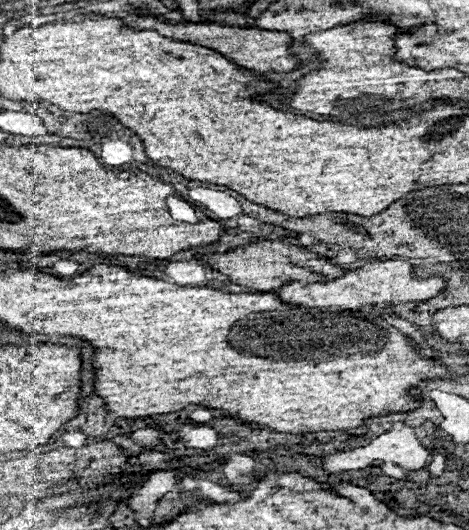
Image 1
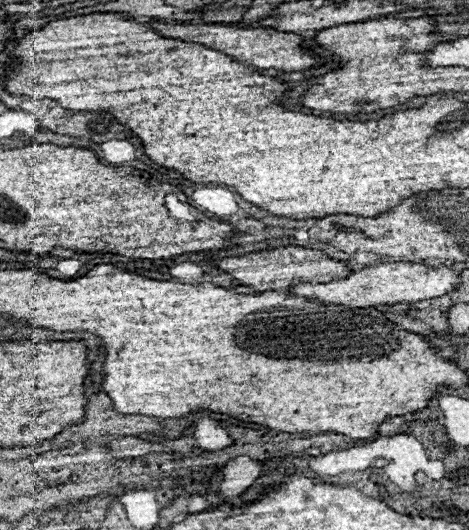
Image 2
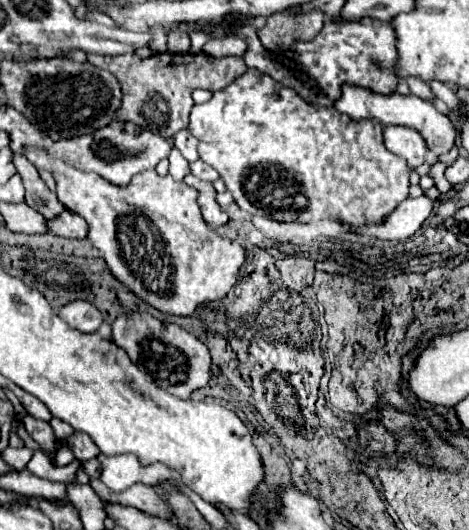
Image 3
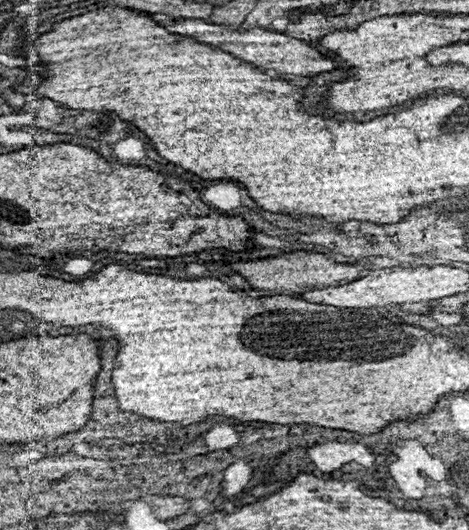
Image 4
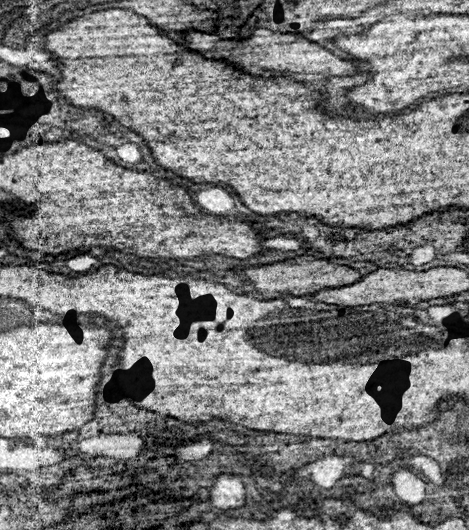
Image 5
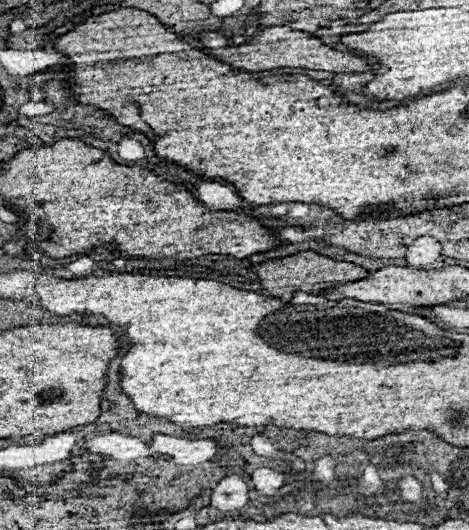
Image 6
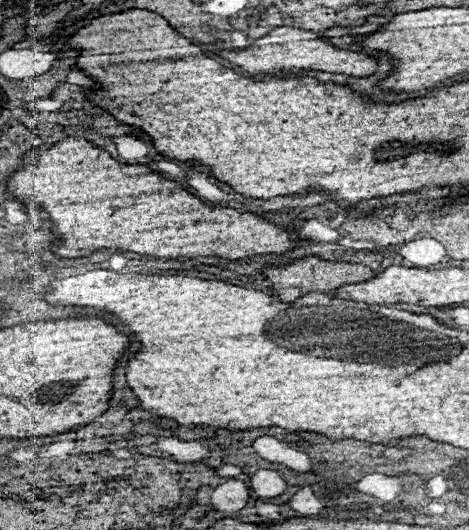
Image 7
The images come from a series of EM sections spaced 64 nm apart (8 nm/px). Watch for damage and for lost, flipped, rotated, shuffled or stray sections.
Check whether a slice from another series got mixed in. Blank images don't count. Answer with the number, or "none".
3

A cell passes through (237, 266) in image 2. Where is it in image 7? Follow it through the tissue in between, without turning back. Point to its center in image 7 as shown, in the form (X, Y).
(311, 275)

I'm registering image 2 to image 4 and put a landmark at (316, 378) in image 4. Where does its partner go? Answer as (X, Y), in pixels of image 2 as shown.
(317, 378)

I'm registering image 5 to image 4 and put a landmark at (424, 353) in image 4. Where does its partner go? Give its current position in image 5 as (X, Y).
(419, 350)

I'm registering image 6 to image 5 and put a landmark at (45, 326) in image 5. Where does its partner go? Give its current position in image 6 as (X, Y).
(42, 332)

